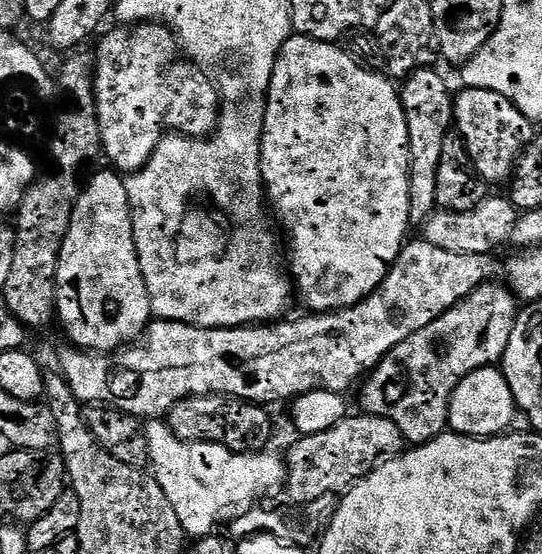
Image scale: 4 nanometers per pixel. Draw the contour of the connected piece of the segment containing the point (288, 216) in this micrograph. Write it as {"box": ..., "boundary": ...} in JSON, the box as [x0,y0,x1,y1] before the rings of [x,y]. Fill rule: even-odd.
{"box":[262,33,412,312],"boundary":[[[295,33],[295,34],[294,34],[294,35],[293,35],[293,36],[292,36],[292,37],[291,37],[291,38],[289,38],[289,40],[287,40],[287,42],[286,42],[286,43],[285,43],[285,44],[284,44],[284,45],[282,45],[282,51],[280,51],[280,52],[279,52],[279,54],[278,54],[278,57],[277,57],[277,58],[275,58],[275,59],[274,59],[274,71],[273,71],[273,72],[272,72],[272,80],[271,80],[271,81],[270,81],[270,89],[269,89],[269,90],[267,90],[267,91],[265,91],[265,94],[264,94],[264,103],[265,103],[265,102],[266,102],[266,106],[265,106],[265,105],[264,105],[264,113],[263,113],[263,115],[262,115],[262,185],[263,185],[263,187],[264,187],[264,189],[265,189],[265,191],[266,191],[266,196],[267,196],[267,199],[268,199],[268,202],[269,202],[269,205],[270,205],[270,206],[271,206],[271,207],[272,207],[272,210],[273,210],[273,213],[274,213],[274,214],[275,214],[275,215],[276,215],[276,218],[277,218],[277,221],[278,221],[278,222],[279,222],[279,223],[280,223],[280,226],[281,226],[281,222],[280,222],[280,221],[282,221],[282,226],[283,226],[283,227],[282,227],[282,226],[281,226],[281,229],[282,229],[282,230],[283,230],[283,231],[284,231],[284,234],[285,234],[285,230],[284,230],[284,229],[286,229],[286,234],[287,234],[287,236],[288,236],[288,237],[290,237],[290,254],[289,254],[289,250],[288,250],[288,274],[289,274],[289,277],[290,277],[290,278],[291,278],[291,279],[292,279],[292,282],[293,282],[293,285],[294,285],[294,286],[295,286],[295,287],[296,287],[296,294],[297,294],[297,297],[298,297],[298,294],[299,294],[299,296],[300,296],[300,297],[302,297],[302,302],[303,302],[303,304],[304,304],[304,305],[306,305],[306,306],[307,306],[307,307],[306,307],[306,308],[305,308],[305,309],[306,309],[306,310],[307,310],[307,311],[310,311],[310,312],[329,312],[329,311],[331,311],[331,310],[343,310],[343,309],[344,309],[344,308],[348,308],[348,307],[349,307],[349,306],[355,306],[355,305],[356,305],[356,304],[357,304],[357,303],[358,303],[358,302],[359,302],[359,301],[360,301],[360,300],[364,300],[364,299],[365,299],[365,298],[367,298],[367,297],[368,297],[368,295],[370,295],[370,294],[371,294],[371,292],[372,292],[372,291],[373,291],[373,290],[375,290],[375,289],[376,289],[376,288],[377,288],[377,287],[378,287],[378,286],[380,286],[380,285],[381,285],[381,284],[382,284],[382,281],[384,281],[384,279],[386,279],[386,274],[387,274],[387,273],[388,273],[388,272],[389,272],[389,271],[390,271],[390,267],[391,267],[391,266],[393,266],[393,265],[394,265],[394,262],[395,262],[395,260],[396,260],[396,259],[398,259],[398,253],[400,253],[400,252],[401,252],[401,250],[402,250],[402,247],[403,247],[403,245],[404,245],[404,243],[405,243],[405,242],[406,242],[406,241],[407,241],[407,238],[408,238],[408,235],[406,235],[406,229],[408,229],[408,228],[410,228],[410,229],[411,229],[411,226],[412,226],[412,223],[411,223],[411,220],[410,220],[410,141],[409,141],[409,140],[408,140],[408,124],[407,124],[407,123],[406,123],[406,113],[405,113],[405,112],[404,112],[404,108],[403,108],[403,107],[402,107],[402,100],[401,100],[401,97],[400,97],[400,90],[399,90],[399,87],[398,87],[398,86],[397,86],[397,85],[395,85],[395,86],[393,86],[393,84],[392,84],[392,83],[390,83],[390,82],[389,82],[389,80],[390,80],[390,81],[391,81],[391,79],[390,79],[390,78],[389,78],[389,77],[387,77],[387,75],[386,75],[386,74],[385,74],[385,73],[382,73],[382,74],[383,74],[383,75],[382,75],[382,74],[377,74],[377,72],[376,72],[376,71],[374,71],[374,70],[365,70],[365,68],[364,68],[364,67],[362,67],[362,66],[361,66],[361,64],[360,64],[360,63],[358,63],[358,62],[357,62],[357,60],[356,60],[356,59],[354,59],[354,58],[353,58],[353,56],[352,56],[352,55],[350,55],[350,54],[345,54],[345,52],[344,52],[344,51],[342,51],[342,50],[341,50],[341,48],[340,48],[340,47],[341,47],[341,45],[338,45],[338,44],[335,44],[335,43],[332,43],[332,42],[322,42],[322,41],[320,41],[320,40],[319,40],[319,39],[318,39],[318,38],[308,38],[308,37],[306,37],[306,35],[305,35],[305,34],[300,34],[300,33]]]}

